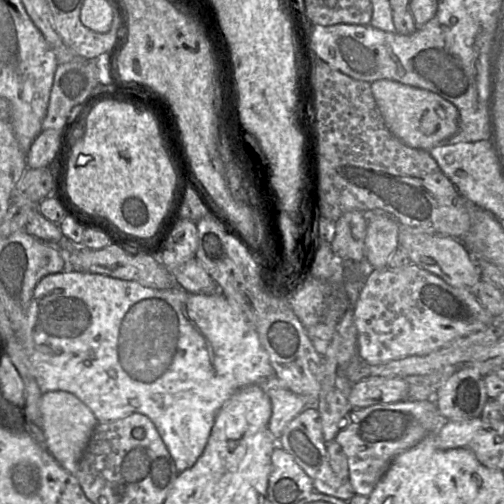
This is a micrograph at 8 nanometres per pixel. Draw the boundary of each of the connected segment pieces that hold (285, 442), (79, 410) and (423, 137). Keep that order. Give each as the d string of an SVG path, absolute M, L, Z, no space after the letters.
M306 407L284 429L278 446L288 452L295 462L312 479L314 491L349 501L355 495L349 479L339 478L332 470L327 445L323 438L320 415L317 408Z
M67 391L43 393L40 411L43 445L65 470L75 474L84 450L98 424L97 418L77 396Z
M388 79L371 83L371 91L385 126L408 147L429 151L458 130L457 108L433 92Z

